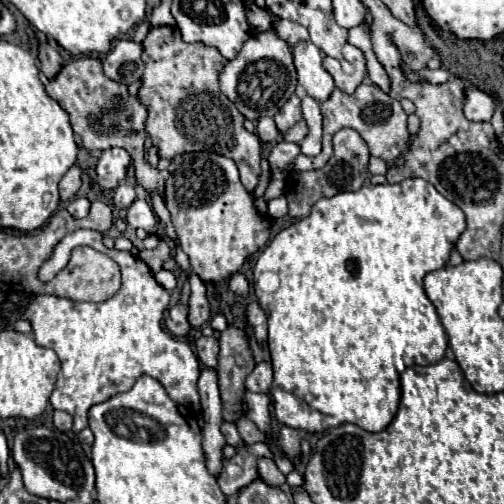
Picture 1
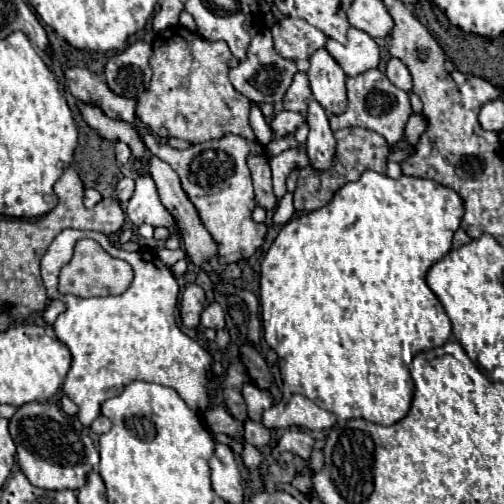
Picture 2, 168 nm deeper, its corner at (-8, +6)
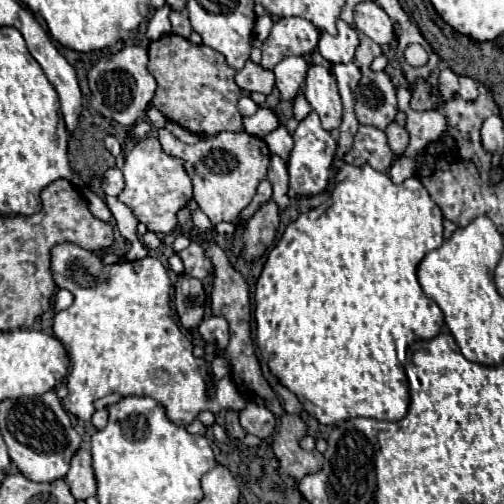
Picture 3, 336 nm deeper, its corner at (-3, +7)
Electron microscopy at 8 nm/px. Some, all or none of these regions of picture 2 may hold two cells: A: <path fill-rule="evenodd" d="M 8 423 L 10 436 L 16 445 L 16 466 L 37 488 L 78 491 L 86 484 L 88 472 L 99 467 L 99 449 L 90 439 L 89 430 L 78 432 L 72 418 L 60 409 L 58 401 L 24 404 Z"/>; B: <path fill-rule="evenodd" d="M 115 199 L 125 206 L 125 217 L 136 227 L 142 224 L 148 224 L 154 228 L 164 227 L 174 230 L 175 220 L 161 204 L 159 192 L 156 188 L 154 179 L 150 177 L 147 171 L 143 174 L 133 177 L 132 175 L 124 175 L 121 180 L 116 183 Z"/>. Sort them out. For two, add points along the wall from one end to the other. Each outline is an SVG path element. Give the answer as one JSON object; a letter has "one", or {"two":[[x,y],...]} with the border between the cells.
{"A":"one","B":{"two":[[134,177],[133,193],[126,205]]}}

